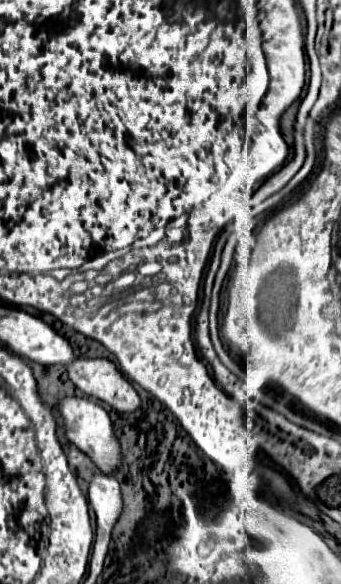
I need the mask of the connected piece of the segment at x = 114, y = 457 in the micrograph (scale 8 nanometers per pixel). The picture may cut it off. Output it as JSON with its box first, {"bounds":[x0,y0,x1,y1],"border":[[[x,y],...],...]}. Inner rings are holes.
{"bounds":[56,397,120,473],"border":[[[62,397],[62,399],[58,399],[56,409],[64,419],[64,425],[66,425],[64,429],[66,429],[68,441],[74,443],[78,449],[82,449],[86,455],[90,455],[90,459],[98,465],[100,471],[112,473],[120,467],[120,445],[114,437],[108,413],[100,405],[96,405],[84,397]]]}

